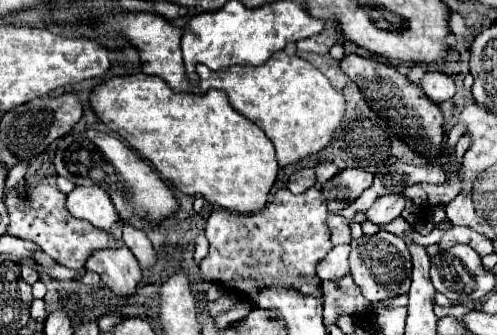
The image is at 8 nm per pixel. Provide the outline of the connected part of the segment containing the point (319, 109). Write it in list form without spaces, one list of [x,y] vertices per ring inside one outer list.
[[[284,50],[276,52],[266,64],[260,66],[230,66],[216,72],[206,68],[198,74],[198,92],[204,94],[210,88],[224,90],[230,104],[266,132],[276,148],[282,168],[324,150],[342,126],[346,112],[342,92],[338,92],[310,62],[300,56],[288,56]]]

